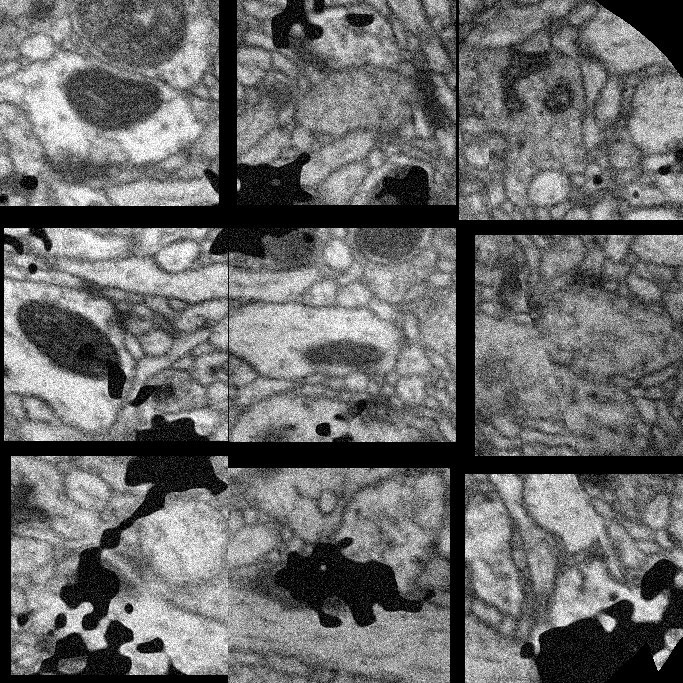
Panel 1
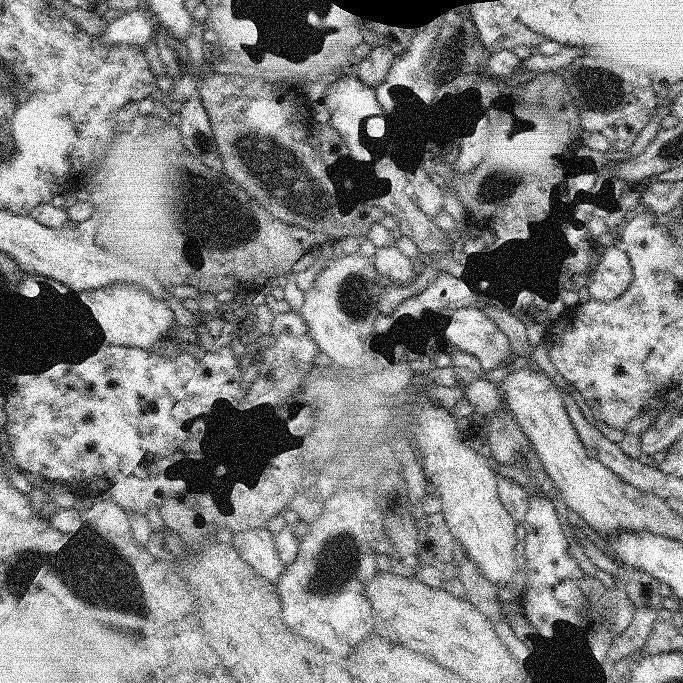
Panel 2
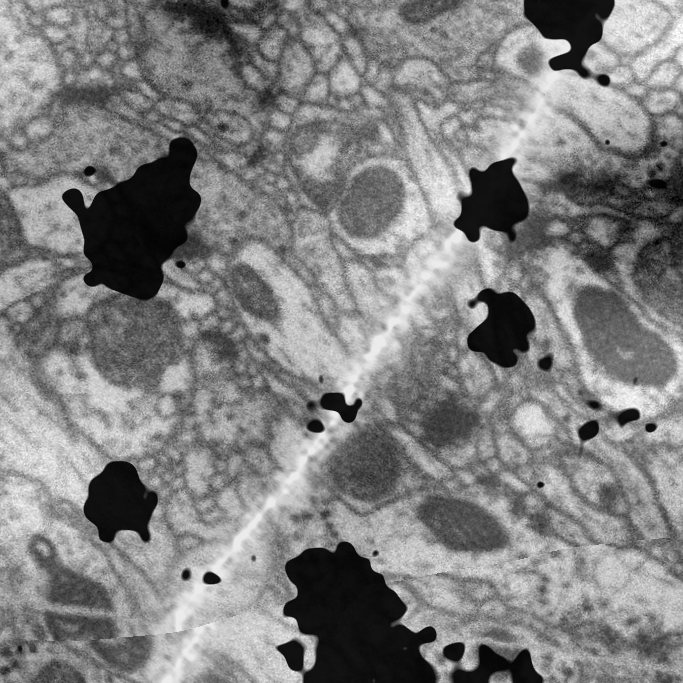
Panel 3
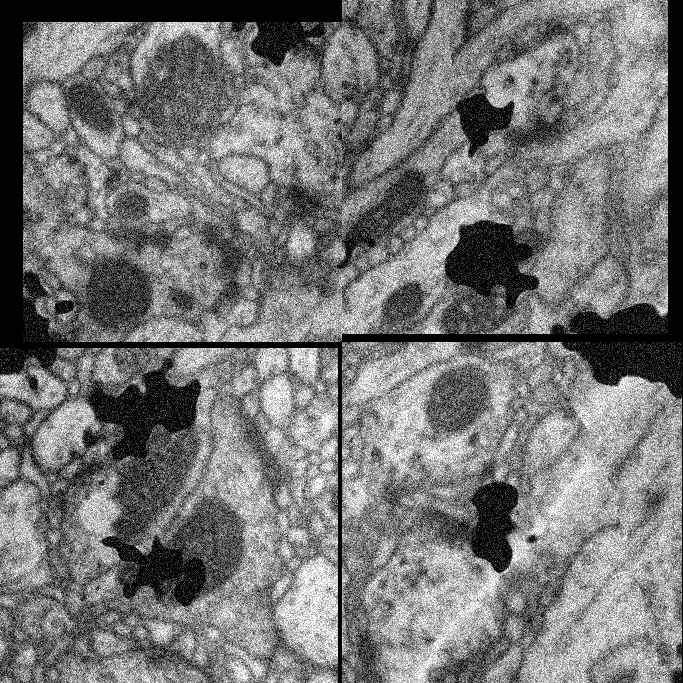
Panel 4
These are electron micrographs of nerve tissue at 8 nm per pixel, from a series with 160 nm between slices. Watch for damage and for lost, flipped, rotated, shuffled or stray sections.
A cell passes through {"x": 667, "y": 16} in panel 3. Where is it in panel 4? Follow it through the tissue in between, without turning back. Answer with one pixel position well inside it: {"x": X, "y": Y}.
{"x": 119, "y": 281}

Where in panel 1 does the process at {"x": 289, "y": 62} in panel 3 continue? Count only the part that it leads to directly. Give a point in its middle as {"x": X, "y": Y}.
{"x": 570, "y": 252}

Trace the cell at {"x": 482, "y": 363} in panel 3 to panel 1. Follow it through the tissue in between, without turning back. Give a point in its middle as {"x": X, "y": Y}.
{"x": 181, "y": 257}

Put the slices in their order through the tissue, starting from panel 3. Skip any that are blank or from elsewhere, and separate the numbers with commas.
3, 1, 4, 2

